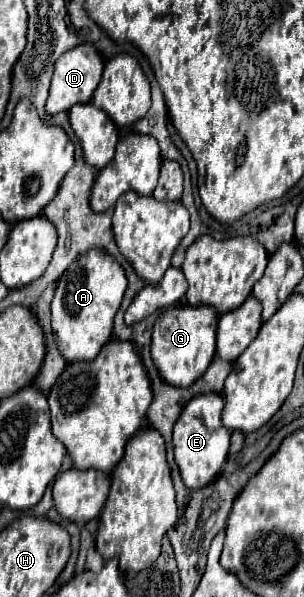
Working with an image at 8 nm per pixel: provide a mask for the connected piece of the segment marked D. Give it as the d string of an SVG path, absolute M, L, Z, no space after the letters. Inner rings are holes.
M82 43L82 47L74 47L74 51L66 51L66 55L62 55L62 59L58 59L58 63L54 65L52 85L46 101L46 113L54 115L60 111L68 111L76 103L88 103L92 99L96 85L100 83L102 69L104 69L104 61L92 43Z

